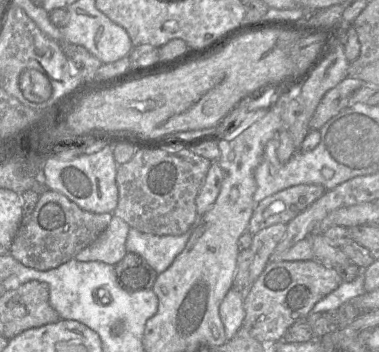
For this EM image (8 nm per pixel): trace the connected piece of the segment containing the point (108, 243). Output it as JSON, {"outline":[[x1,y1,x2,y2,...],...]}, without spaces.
{"outline":[[113,215,108,228,99,238,80,251,75,259,82,262,98,261,116,265,126,255,126,240,130,226,121,218]]}

